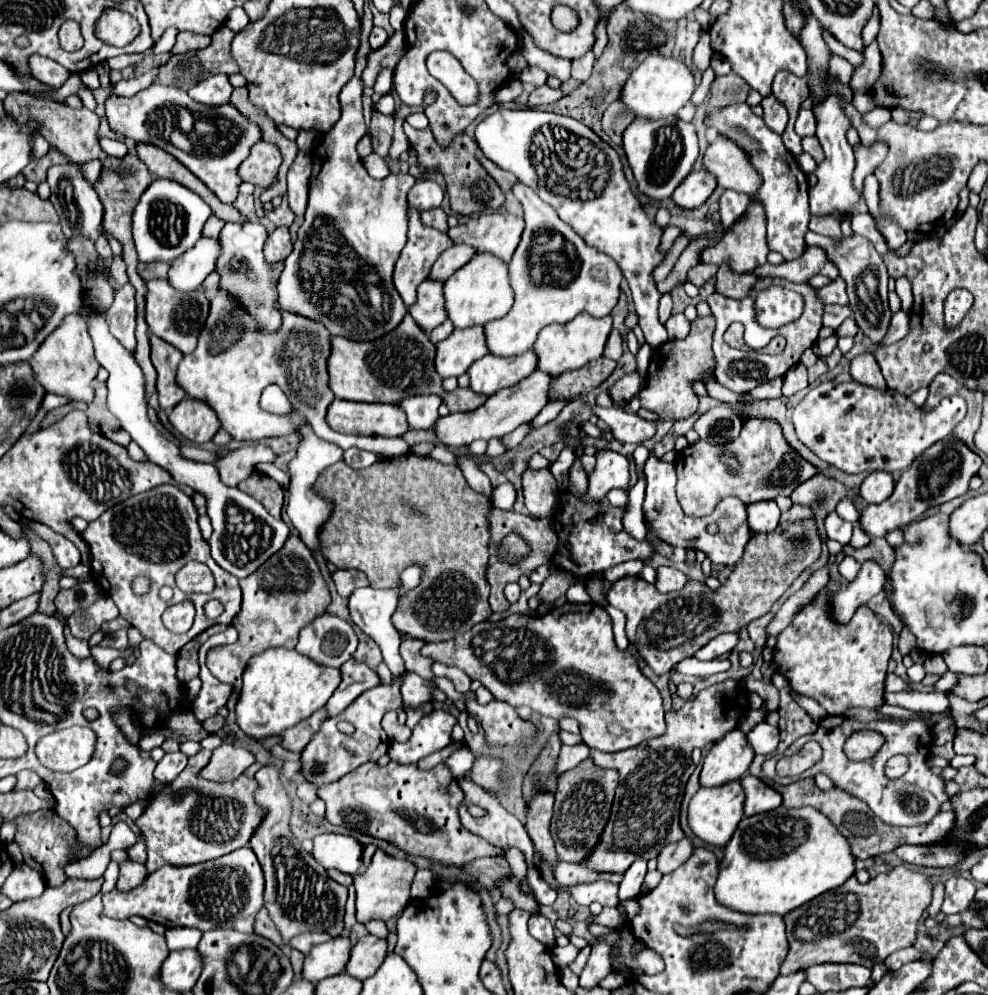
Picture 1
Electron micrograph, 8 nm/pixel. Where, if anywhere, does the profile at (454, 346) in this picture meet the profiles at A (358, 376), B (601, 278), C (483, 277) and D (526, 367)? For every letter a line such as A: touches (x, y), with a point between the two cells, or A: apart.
A: touches (434, 363)
B: touches (485, 339)
C: touches (469, 326)
D: touches (475, 361)

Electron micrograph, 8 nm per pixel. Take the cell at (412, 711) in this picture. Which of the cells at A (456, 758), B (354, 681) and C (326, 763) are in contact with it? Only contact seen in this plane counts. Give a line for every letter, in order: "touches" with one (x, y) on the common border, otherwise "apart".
A: apart
B: apart
C: touches (400, 691)

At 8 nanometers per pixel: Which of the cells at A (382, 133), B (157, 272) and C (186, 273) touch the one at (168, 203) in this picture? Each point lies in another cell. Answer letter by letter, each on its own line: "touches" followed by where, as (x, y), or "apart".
A: apart
B: touches (155, 261)
C: touches (186, 250)

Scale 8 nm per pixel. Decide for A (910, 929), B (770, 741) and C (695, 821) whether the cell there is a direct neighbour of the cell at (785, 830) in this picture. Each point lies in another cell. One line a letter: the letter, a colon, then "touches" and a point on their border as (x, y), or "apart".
A: touches (818, 896)
B: apart
C: touches (734, 832)

